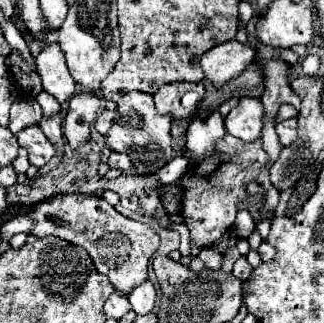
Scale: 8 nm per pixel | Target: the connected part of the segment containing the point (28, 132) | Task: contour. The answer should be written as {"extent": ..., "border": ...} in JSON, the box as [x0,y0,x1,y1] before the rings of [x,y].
{"extent":[17,124,55,168],"border":[[[39,124],[27,126],[17,134],[19,146],[25,146],[29,150],[29,162],[37,168],[41,168],[45,162],[49,162],[55,154],[53,144],[49,142],[49,138],[41,132]]]}

